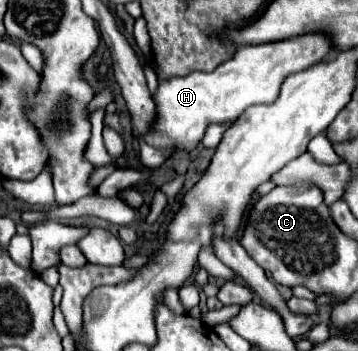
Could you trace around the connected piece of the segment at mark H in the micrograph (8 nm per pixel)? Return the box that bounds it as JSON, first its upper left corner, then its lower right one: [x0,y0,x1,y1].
[147,33,329,153]

